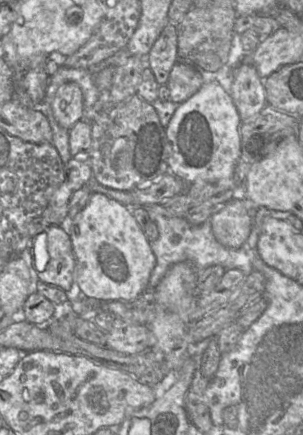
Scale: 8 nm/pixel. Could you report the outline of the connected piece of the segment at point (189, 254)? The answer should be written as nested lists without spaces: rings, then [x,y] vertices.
[[[153,204],[145,207],[152,222],[159,231],[156,241],[151,242],[151,249],[156,257],[156,265],[150,275],[149,289],[155,289],[169,268],[178,263],[190,262],[197,270],[203,270],[212,265],[220,265],[227,269],[239,269],[246,276],[254,271],[251,259],[244,247],[230,249],[221,245],[214,237],[210,221],[201,225],[191,225],[183,217],[170,216],[161,205]]]

